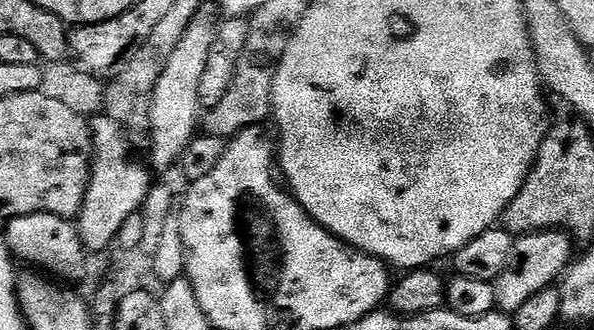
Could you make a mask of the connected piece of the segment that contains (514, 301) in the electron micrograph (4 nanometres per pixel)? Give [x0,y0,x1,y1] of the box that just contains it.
[495,229,574,313]

